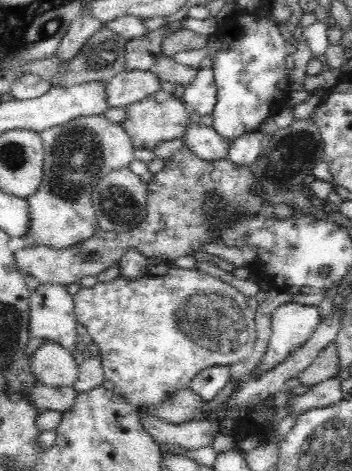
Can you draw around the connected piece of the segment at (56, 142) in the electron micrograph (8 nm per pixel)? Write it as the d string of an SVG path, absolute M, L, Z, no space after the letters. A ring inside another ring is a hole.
M104 114L71 119L67 123L49 127L38 135L41 137L44 151L43 177L37 191L26 198L30 222L24 235L25 243L67 249L75 243L83 243L99 230L99 222L93 207L93 189L99 183L99 179L103 179L108 173L128 167L130 161L134 159L133 152L136 149L124 128L120 124L111 123Z

